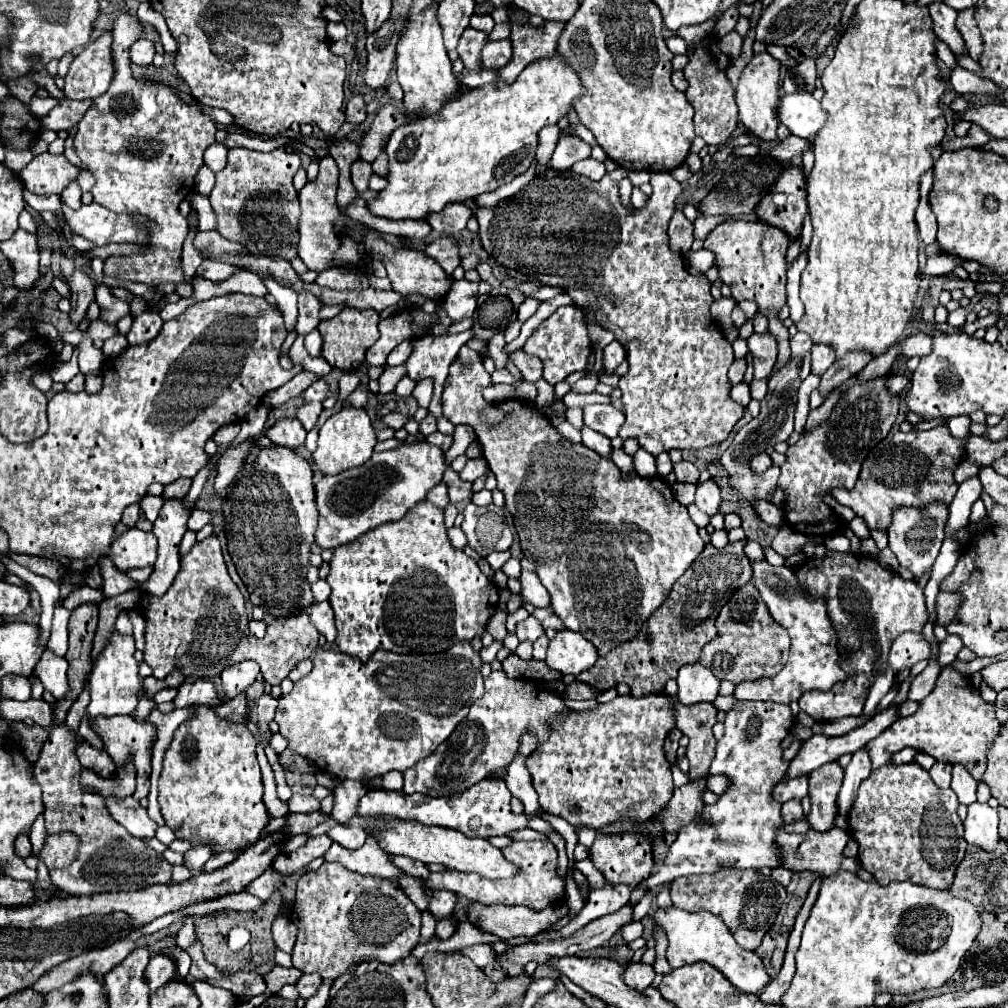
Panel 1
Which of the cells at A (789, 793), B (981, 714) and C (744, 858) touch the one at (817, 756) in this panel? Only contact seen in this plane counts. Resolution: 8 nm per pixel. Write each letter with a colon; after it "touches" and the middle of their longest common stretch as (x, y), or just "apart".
A: touches (797, 776)
B: touches (882, 732)
C: touches (787, 769)

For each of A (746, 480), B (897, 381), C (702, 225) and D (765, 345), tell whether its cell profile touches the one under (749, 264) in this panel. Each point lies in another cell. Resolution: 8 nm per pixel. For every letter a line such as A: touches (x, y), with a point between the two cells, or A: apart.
A: touches (782, 366)
B: apart
C: touches (714, 228)
D: touches (777, 352)

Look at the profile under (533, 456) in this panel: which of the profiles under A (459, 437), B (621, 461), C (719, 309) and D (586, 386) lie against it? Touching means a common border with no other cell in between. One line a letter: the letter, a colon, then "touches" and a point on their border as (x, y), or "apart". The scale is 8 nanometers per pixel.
A: touches (469, 428)
B: touches (619, 467)
C: apart
D: apart

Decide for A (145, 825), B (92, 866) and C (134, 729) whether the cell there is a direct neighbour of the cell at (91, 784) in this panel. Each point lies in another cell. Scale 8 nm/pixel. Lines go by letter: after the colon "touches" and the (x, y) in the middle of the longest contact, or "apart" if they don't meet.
A: touches (118, 798)
B: touches (86, 790)
C: touches (135, 771)

